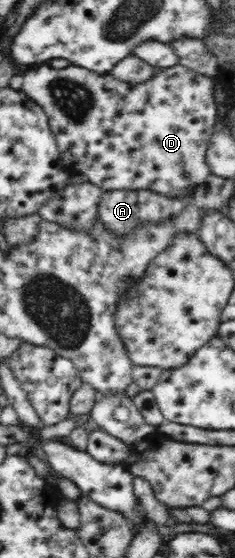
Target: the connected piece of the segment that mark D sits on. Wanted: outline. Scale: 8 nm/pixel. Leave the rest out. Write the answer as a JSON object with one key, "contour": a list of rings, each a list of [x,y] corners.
{"contour":[[[180,63],[171,67],[158,70],[152,77],[142,82],[120,81],[114,77],[111,72],[100,75],[96,71],[88,70],[86,67],[74,66],[68,64],[66,67],[56,69],[49,65],[40,66],[36,70],[30,70],[22,76],[21,91],[25,93],[28,99],[36,102],[48,116],[49,125],[55,134],[55,139],[60,151],[60,158],[64,166],[70,170],[77,170],[79,174],[88,177],[88,182],[99,186],[103,190],[151,190],[164,197],[178,198],[187,201],[188,194],[191,191],[198,191],[204,180],[211,173],[207,163],[208,144],[211,142],[212,132],[214,132],[214,123],[217,119],[218,108],[213,97],[213,88],[218,81],[217,77],[204,76]]]}

